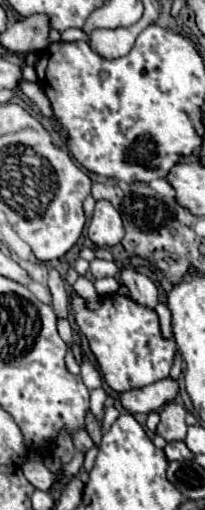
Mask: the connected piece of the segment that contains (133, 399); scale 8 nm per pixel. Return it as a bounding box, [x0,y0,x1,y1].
[120,377,178,413]

